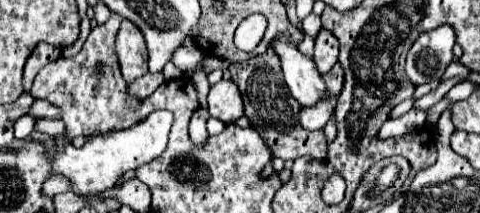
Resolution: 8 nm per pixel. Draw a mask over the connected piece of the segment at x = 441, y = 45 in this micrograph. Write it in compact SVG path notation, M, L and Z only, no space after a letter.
M440 26L432 32L420 34L406 56L406 76L414 86L438 80L446 66L452 62L454 32L448 26Z

